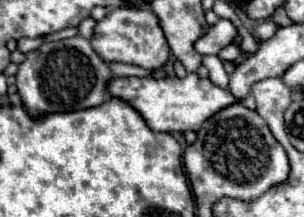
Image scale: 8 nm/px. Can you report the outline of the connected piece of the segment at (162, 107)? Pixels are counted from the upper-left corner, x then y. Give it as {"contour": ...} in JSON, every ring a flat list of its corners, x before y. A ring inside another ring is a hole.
{"contour":[[186,74,186,78,114,78,110,80,108,92,134,106,154,132,196,132,204,120,214,116,214,112,236,102,230,90,220,88,212,84,210,78,200,78,198,74]]}

